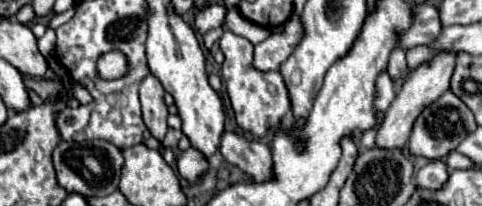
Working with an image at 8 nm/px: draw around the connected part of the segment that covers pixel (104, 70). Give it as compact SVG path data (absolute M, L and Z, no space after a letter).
M112 51L98 59L98 75L102 79L116 79L126 73L126 59L122 53Z

